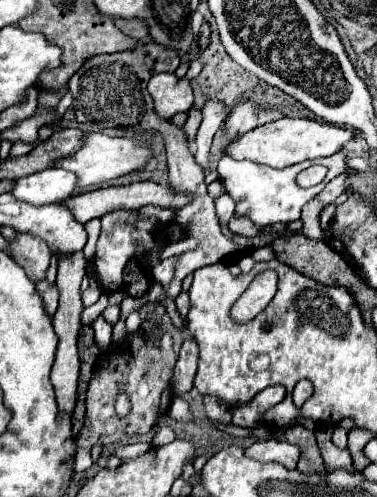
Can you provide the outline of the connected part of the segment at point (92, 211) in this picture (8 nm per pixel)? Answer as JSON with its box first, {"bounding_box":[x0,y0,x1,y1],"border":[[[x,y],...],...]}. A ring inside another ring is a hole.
{"bounding_box":[62,181,190,223],"border":[[[142,181],[142,183],[132,183],[132,185],[112,185],[112,187],[102,187],[102,189],[94,189],[94,191],[88,191],[88,193],[78,193],[78,195],[72,195],[68,197],[62,205],[66,205],[74,219],[80,221],[80,223],[86,223],[94,217],[102,217],[106,213],[112,213],[116,209],[140,209],[144,205],[158,205],[158,207],[178,207],[178,205],[186,205],[190,203],[190,197],[186,197],[186,193],[174,193],[168,185],[162,187],[154,181]]]}

